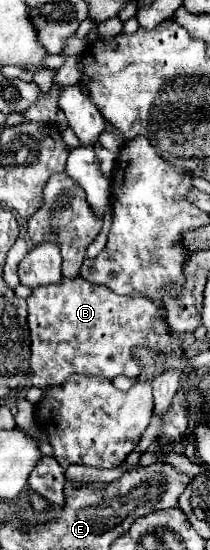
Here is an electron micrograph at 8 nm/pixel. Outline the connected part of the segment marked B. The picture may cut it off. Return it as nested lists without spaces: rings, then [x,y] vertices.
[[[63,278],[57,284],[37,286],[27,298],[29,316],[27,324],[31,330],[31,372],[33,386],[41,390],[49,390],[53,386],[61,386],[71,374],[87,374],[87,376],[103,376],[113,380],[119,374],[135,378],[139,374],[139,366],[131,360],[131,348],[137,344],[147,344],[151,348],[165,348],[173,352],[171,360],[167,360],[167,368],[183,368],[185,374],[181,378],[179,390],[173,398],[169,412],[165,414],[163,428],[159,432],[159,442],[175,442],[189,432],[189,404],[187,396],[191,396],[193,382],[187,374],[193,370],[187,366],[183,358],[181,342],[163,328],[167,328],[165,320],[159,320],[159,306],[151,304],[151,300],[143,300],[143,296],[119,296],[111,288],[87,282],[85,278]]]

